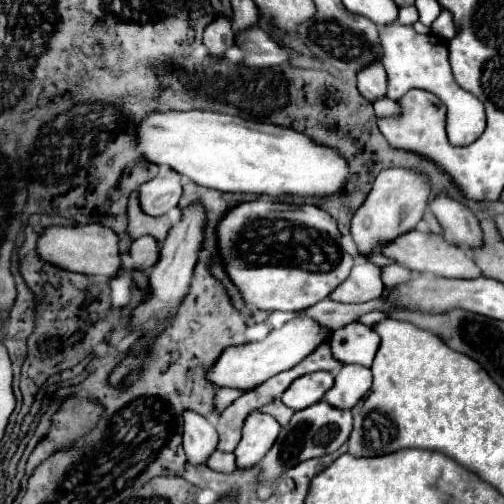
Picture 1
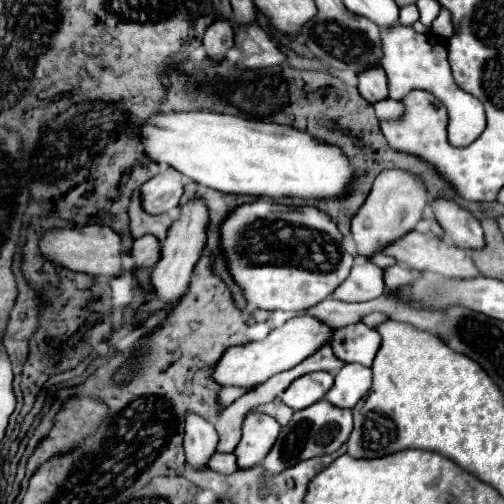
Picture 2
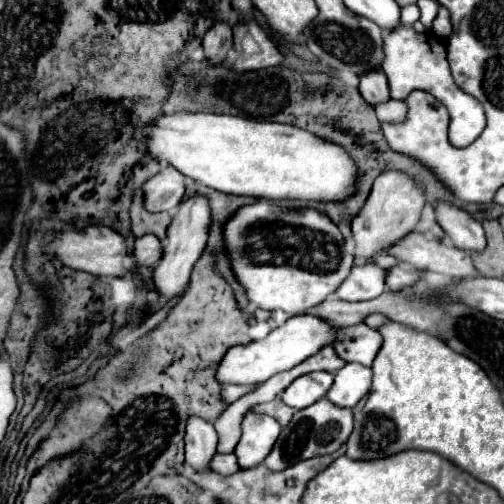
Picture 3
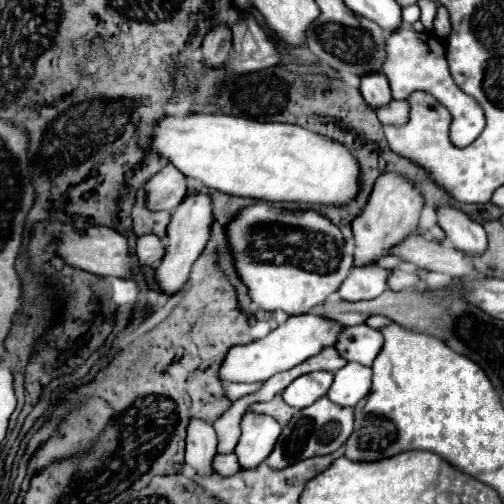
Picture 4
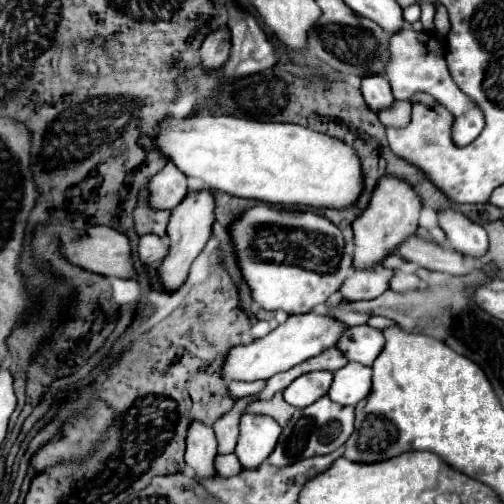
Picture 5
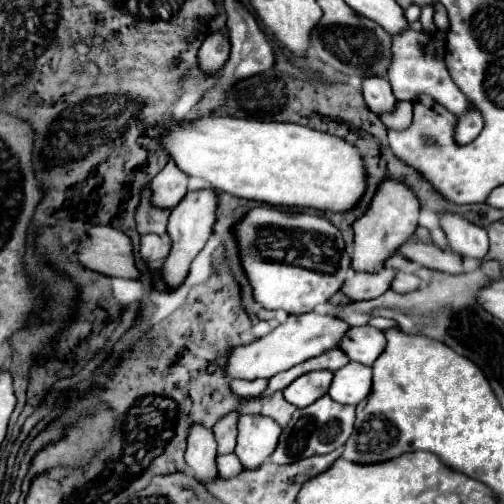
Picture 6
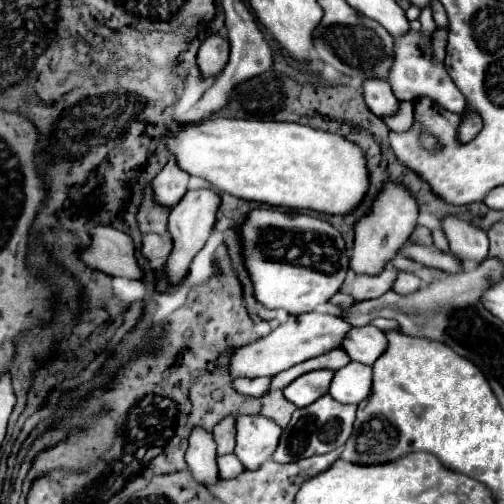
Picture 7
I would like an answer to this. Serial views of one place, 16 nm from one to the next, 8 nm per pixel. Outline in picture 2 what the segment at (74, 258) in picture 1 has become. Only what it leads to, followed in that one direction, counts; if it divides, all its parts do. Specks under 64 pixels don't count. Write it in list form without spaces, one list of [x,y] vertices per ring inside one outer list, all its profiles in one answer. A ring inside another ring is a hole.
[[[90,224],[84,228],[72,228],[72,230],[50,230],[40,242],[40,248],[48,260],[60,262],[64,268],[70,268],[76,272],[86,272],[92,276],[106,276],[106,278],[124,274],[122,258],[126,250],[124,250],[122,238],[112,228],[102,224]]]

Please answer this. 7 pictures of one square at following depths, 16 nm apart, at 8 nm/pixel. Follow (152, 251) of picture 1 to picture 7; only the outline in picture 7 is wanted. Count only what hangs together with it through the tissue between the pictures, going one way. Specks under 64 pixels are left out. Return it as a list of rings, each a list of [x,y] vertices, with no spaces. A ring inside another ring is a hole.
[[[144,234],[142,238],[142,254],[150,260],[168,256],[172,252],[172,238],[164,238],[160,234]]]

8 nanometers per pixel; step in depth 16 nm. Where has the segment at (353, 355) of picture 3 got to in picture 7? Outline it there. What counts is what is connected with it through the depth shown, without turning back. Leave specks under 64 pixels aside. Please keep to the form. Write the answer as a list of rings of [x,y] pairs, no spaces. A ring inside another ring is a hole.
[[[372,324],[352,328],[352,332],[348,332],[348,336],[342,342],[342,348],[348,352],[352,360],[368,366],[372,366],[378,360],[378,356],[386,352],[386,346],[388,346],[386,334]]]

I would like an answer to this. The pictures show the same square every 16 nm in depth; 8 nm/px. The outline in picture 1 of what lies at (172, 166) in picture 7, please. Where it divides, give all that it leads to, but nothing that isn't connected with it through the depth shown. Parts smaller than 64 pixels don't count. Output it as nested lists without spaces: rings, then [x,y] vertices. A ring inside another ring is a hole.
[[[168,170],[166,176],[156,176],[140,186],[140,206],[150,216],[160,216],[178,206],[182,196],[182,178],[176,170]]]

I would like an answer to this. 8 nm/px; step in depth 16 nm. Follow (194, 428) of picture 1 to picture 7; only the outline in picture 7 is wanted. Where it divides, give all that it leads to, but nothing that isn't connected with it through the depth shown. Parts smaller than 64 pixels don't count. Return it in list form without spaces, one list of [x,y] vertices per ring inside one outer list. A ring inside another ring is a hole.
[[[196,428],[188,442],[190,442],[190,446],[186,452],[186,462],[192,472],[192,478],[196,480],[196,484],[210,488],[216,480],[220,480],[214,438],[210,432]]]

